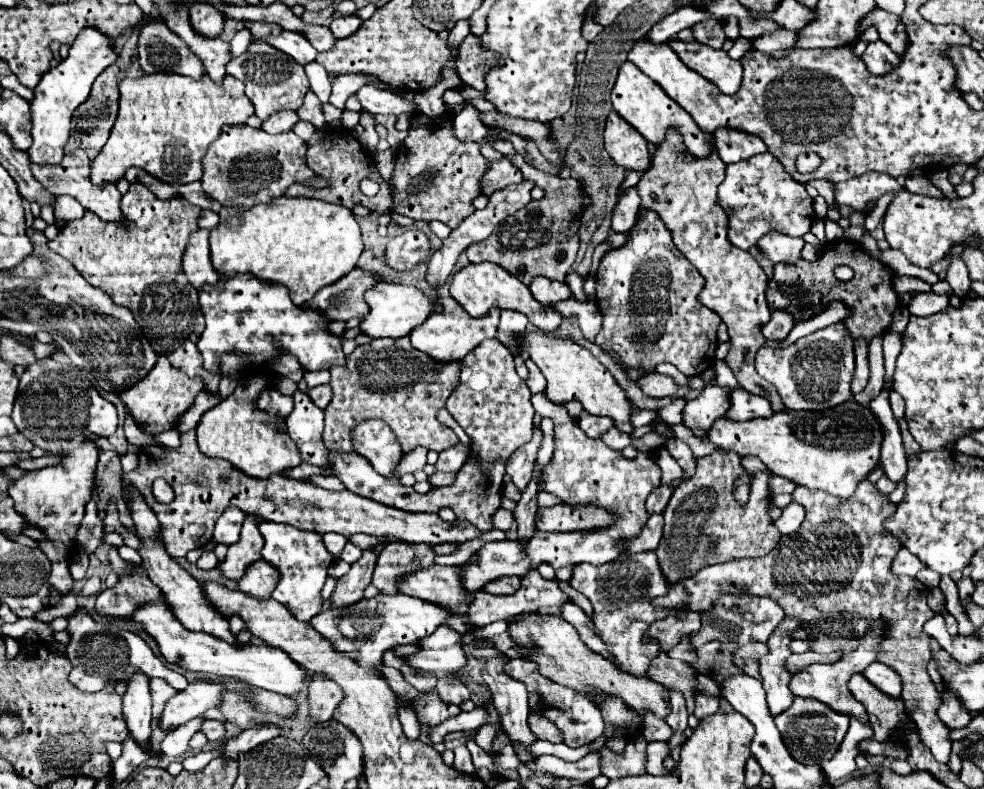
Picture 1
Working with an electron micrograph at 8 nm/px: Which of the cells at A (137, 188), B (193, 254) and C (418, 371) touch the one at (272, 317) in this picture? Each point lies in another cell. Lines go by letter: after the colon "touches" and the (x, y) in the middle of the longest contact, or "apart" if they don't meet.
A: touches (200, 337)
B: touches (211, 284)
C: touches (339, 365)

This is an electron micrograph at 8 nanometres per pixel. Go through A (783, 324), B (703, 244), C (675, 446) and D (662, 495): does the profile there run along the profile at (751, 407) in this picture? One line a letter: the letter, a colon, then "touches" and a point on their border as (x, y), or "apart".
A: apart
B: touches (760, 396)
C: apart
D: apart

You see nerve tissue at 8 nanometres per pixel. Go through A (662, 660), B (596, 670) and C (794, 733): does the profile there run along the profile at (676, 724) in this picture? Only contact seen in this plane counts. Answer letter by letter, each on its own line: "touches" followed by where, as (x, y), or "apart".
A: touches (683, 697)
B: touches (669, 703)
C: apart

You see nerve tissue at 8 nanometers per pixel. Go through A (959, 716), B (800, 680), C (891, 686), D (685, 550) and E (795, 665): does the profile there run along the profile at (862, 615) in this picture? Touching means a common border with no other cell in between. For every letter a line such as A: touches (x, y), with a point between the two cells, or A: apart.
A: touches (939, 718)
B: touches (864, 635)
C: touches (893, 671)
D: touches (730, 560)
E: touches (825, 653)

